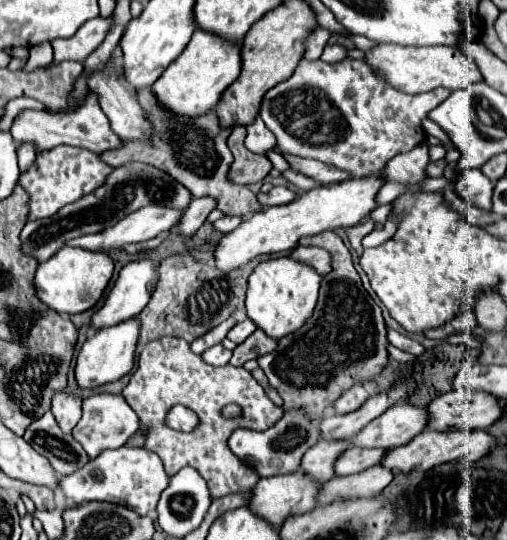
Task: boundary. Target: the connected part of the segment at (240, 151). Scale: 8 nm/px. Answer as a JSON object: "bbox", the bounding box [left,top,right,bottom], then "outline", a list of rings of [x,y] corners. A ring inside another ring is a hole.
{"bbox":[229,126,273,184],"outline":[[[235,126],[229,140],[229,150],[233,152],[233,166],[229,170],[229,178],[235,184],[255,184],[261,182],[273,168],[273,164],[269,162],[269,158],[253,154],[245,148],[243,140],[247,136],[247,130],[243,126]]]}

